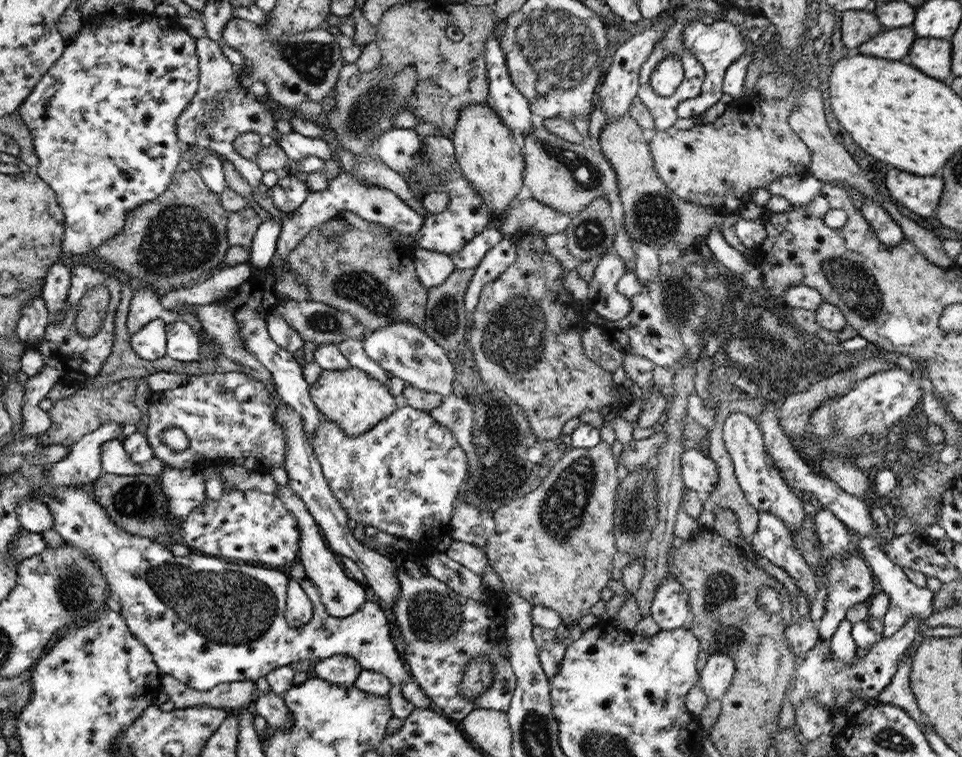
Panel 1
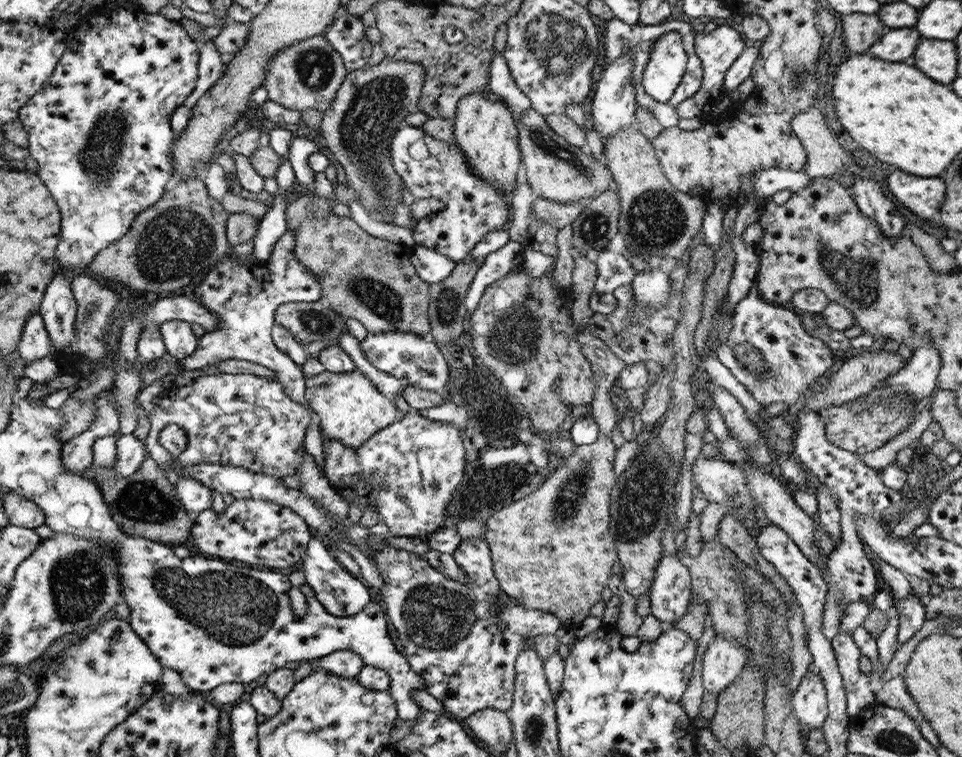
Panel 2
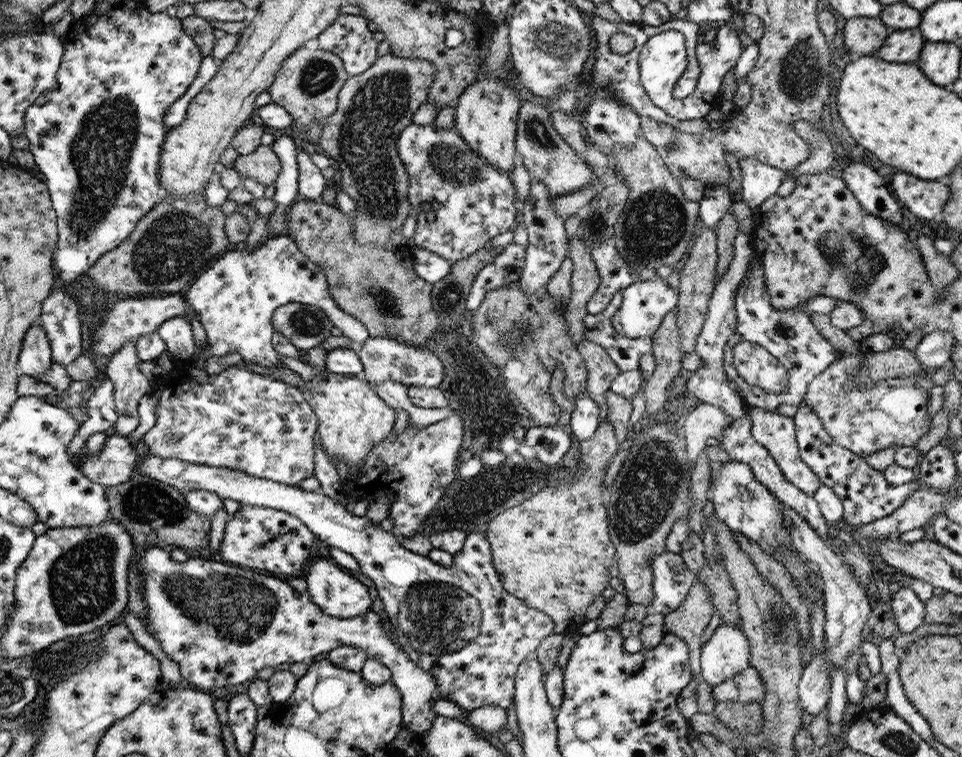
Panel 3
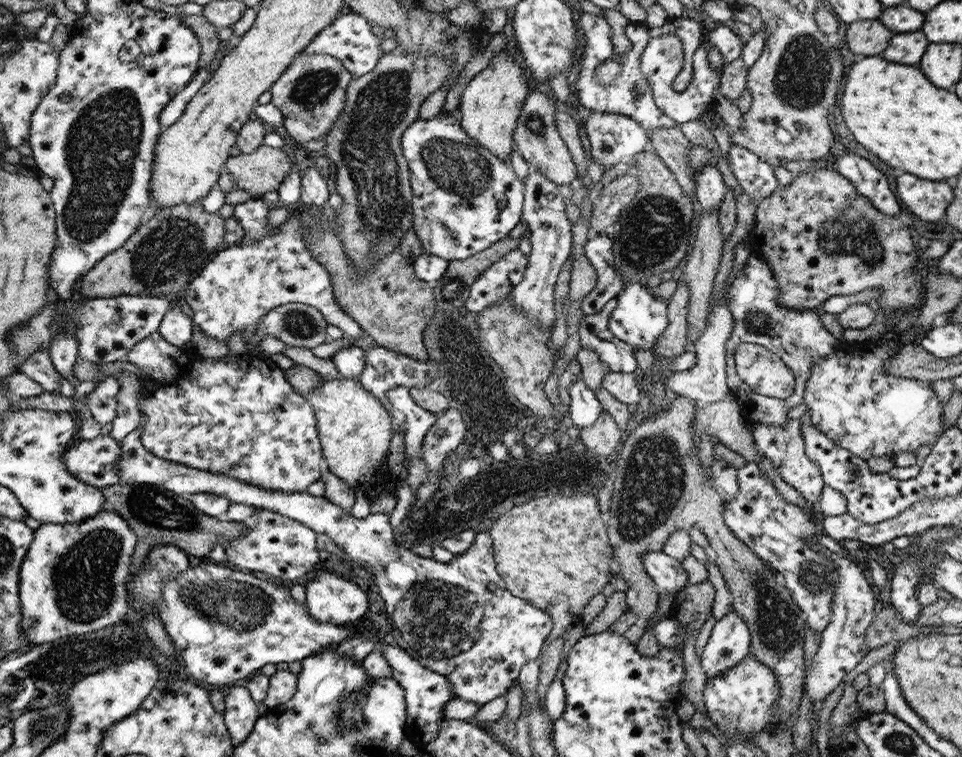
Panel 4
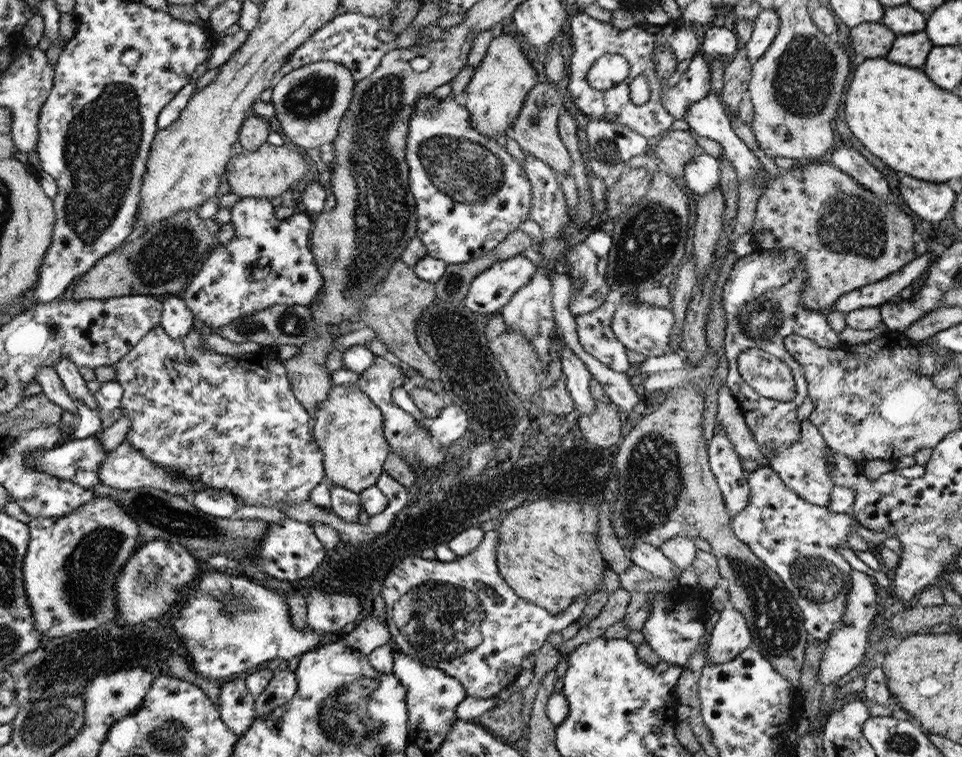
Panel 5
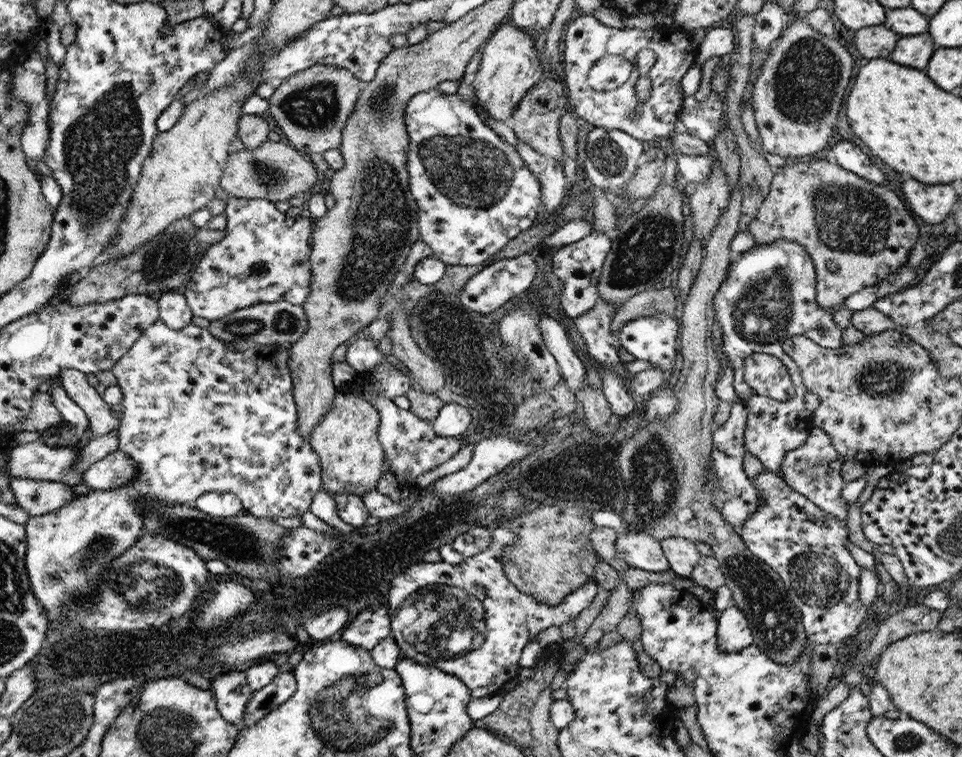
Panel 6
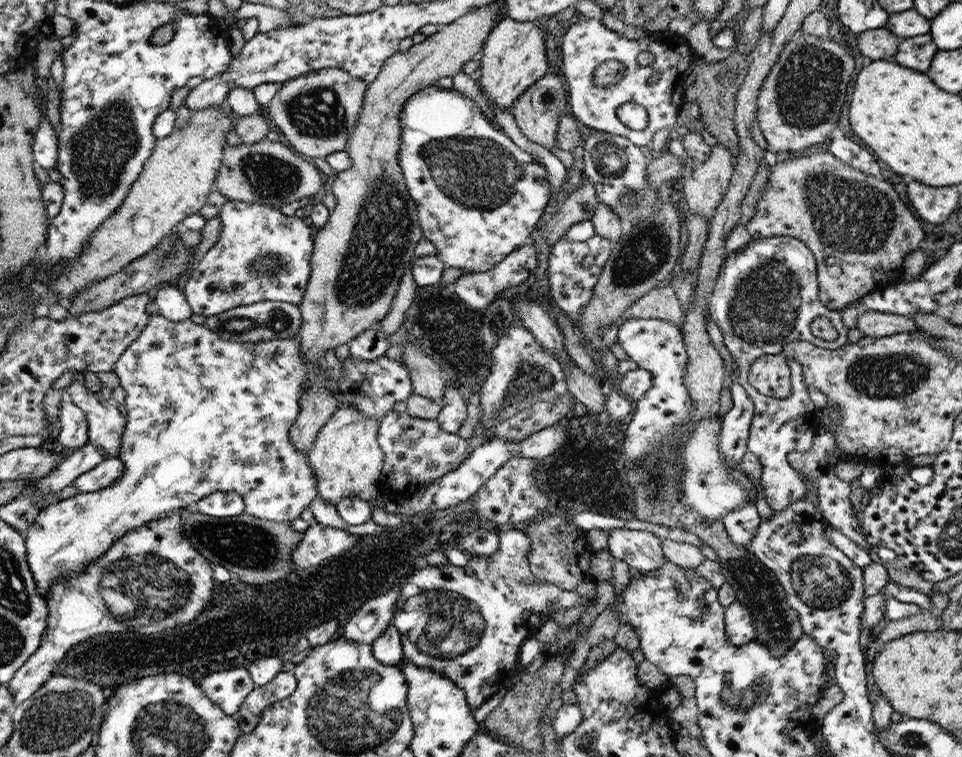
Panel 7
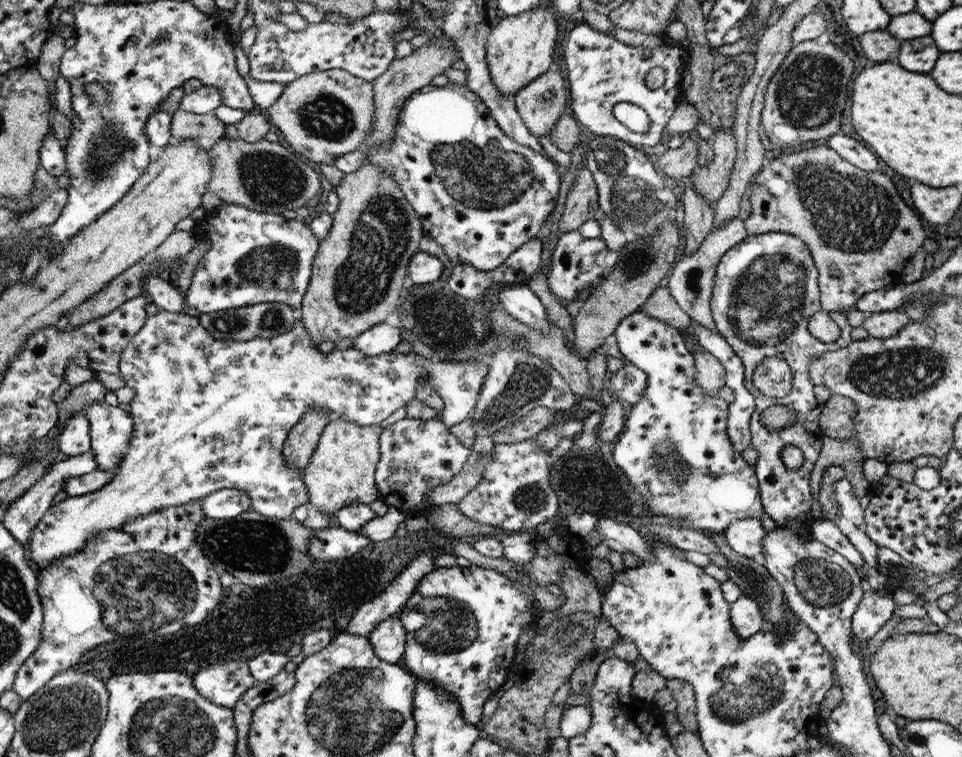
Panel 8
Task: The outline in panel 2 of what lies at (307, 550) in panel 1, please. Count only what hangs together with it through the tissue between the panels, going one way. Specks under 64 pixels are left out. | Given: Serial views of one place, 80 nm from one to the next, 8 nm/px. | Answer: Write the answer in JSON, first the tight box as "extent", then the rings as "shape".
{"extent":[301,538,370,618],"shape":[[[312,538],[309,544],[306,545],[305,557],[302,560],[301,570],[306,577],[306,584],[313,588],[316,593],[316,597],[329,613],[333,616],[342,616],[348,618],[353,615],[358,615],[358,612],[362,612],[364,607],[370,602],[370,592],[368,588],[364,586],[362,579],[356,580],[352,578],[328,552],[328,548],[318,540],[318,538]]]}

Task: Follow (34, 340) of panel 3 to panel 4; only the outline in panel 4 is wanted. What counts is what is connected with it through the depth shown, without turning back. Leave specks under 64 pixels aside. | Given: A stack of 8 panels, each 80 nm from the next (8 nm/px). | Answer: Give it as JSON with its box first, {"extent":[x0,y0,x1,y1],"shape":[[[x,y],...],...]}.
{"extent":[20,348,61,394],"shape":[[[41,348],[31,354],[20,366],[22,374],[38,382],[46,393],[61,394],[61,376],[54,368],[49,351]]]}

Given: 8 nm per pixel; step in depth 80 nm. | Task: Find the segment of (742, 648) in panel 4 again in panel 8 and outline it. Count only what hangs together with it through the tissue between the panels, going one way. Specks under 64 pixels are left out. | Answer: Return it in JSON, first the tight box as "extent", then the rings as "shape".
{"extent":[730,595,762,639],"shape":[[[741,595],[731,604],[730,624],[739,637],[747,639],[762,629],[761,606],[757,600]]]}

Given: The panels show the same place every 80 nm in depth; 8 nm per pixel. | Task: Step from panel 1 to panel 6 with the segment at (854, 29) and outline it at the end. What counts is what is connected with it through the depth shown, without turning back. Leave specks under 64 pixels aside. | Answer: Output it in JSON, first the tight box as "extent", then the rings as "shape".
{"extent":[854,26,898,60],"shape":[[[872,26],[872,28],[860,28],[854,36],[854,44],[858,52],[872,60],[872,58],[886,58],[890,60],[890,52],[896,48],[898,36],[884,28],[884,26]]]}

